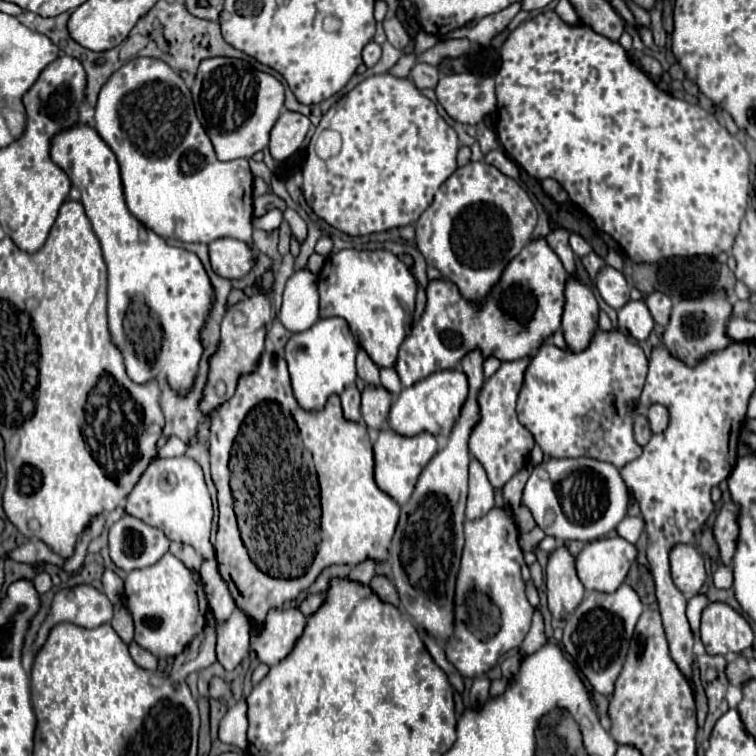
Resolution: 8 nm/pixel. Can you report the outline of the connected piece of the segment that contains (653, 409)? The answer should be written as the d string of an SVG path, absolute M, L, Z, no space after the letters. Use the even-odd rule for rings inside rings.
M652 404L648 408L648 422L650 422L650 428L652 428L654 434L666 430L666 426L668 426L668 410L666 410L666 406Z

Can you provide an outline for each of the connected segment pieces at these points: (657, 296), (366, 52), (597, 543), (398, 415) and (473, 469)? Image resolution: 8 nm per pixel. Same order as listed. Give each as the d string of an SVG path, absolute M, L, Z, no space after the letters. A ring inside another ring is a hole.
M654 292L646 298L646 304L650 308L650 314L654 318L656 324L666 326L666 322L670 322L670 310L672 310L672 302L666 294L662 292Z
M368 42L362 50L362 58L364 58L364 64L370 68L374 66L378 60L380 60L380 46L376 42Z
M620 536L602 538L586 544L576 556L576 572L586 590L614 592L624 582L634 560L634 544Z
M440 370L430 374L430 378L424 378L422 382L416 382L410 388L404 388L398 396L398 400L392 404L388 414L390 430L402 436L414 436L422 432L430 432L434 436L448 436L456 418L460 416L460 408L468 394L468 380L462 370Z
M478 460L470 462L470 492L466 504L466 520L486 516L494 508L494 488Z

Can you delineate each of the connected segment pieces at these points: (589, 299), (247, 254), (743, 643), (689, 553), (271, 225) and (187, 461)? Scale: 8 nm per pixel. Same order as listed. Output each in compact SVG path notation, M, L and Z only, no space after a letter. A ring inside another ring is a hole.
M570 278L566 282L566 306L562 316L562 332L568 350L582 352L590 346L594 334L598 332L598 302L590 288L582 282Z
M218 238L208 244L210 264L222 278L242 278L254 264L254 252L248 244L232 238Z
M712 602L704 608L700 634L708 654L742 654L754 642L750 624L724 602Z
M678 544L670 552L672 578L680 592L686 596L694 596L706 582L706 566L704 558L692 544Z
M274 208L274 210L268 210L262 218L254 220L254 226L262 228L266 232L272 232L272 230L278 230L280 222L282 222L282 212L278 208Z
M188 456L158 458L152 462L128 496L126 514L138 516L146 524L160 528L168 540L190 544L202 558L214 556L214 546L210 544L214 516L212 498L206 488L200 464Z

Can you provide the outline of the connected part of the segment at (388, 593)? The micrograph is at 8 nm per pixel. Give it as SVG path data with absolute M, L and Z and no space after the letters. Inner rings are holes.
M374 576L372 582L370 582L370 588L378 594L378 598L380 598L382 602L388 602L388 604L394 604L394 606L400 604L398 592L396 592L394 584L392 584L388 578L384 578L384 576Z

